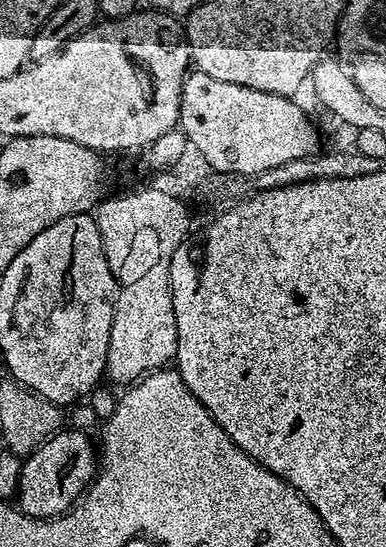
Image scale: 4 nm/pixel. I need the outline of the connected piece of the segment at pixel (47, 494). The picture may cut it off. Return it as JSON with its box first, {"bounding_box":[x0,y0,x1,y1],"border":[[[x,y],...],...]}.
{"bounding_box":[16,429,99,518],"border":[[[58,429],[36,446],[21,463],[16,509],[26,518],[58,518],[77,505],[99,469],[99,450],[81,430]]]}

